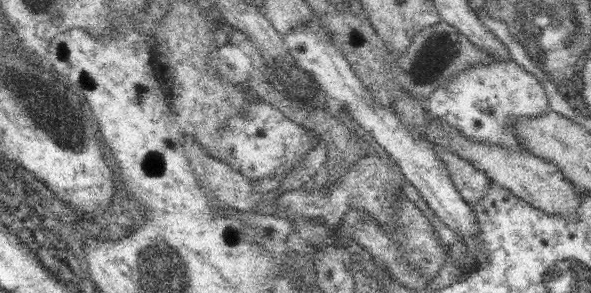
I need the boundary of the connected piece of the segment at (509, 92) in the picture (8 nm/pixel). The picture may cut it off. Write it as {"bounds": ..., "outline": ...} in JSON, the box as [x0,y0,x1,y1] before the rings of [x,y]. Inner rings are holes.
{"bounds":[425,61,549,149],"outline":[[[493,61],[489,65],[479,65],[475,69],[467,69],[465,73],[457,73],[447,85],[437,89],[425,103],[429,117],[441,117],[455,129],[473,141],[489,141],[495,145],[503,145],[509,149],[523,149],[519,147],[513,129],[507,127],[511,119],[517,117],[533,117],[547,111],[549,101],[541,87],[541,83],[531,77],[523,67],[515,61],[499,63]]]}

